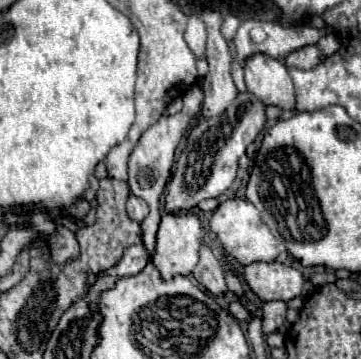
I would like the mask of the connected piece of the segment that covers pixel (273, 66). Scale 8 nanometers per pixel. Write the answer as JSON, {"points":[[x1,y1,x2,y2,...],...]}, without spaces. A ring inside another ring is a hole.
{"points":[[253,55,245,61,247,89,265,105,281,107,283,111,295,109,295,89,281,59]]}

